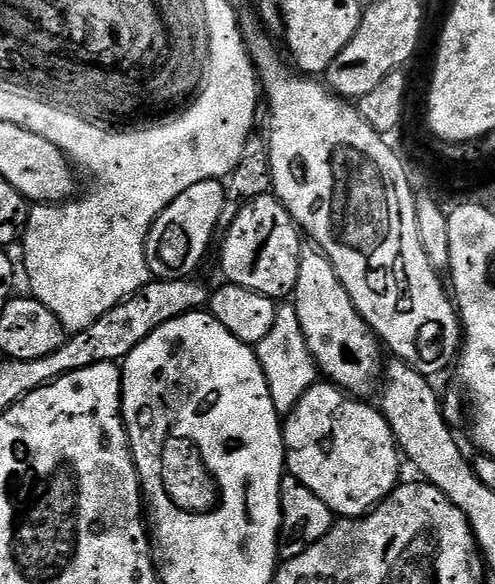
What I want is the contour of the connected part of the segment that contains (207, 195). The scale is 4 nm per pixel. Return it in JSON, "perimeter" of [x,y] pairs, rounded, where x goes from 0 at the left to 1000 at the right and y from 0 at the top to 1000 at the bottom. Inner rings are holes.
{"perimeter":[[[418,308],[368,325],[319,372],[295,408],[295,449],[301,467],[317,479],[370,479],[398,471],[396,457],[412,445],[428,402],[438,401],[451,348],[459,342],[455,317],[440,308]]]}

